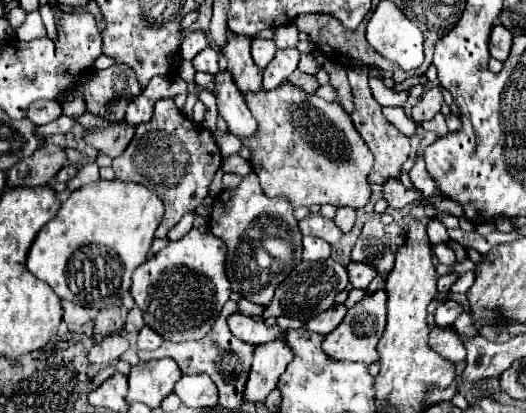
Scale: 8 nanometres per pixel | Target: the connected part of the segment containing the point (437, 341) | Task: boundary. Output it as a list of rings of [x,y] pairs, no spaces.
[[[433,329],[429,333],[429,347],[451,363],[465,361],[465,347],[457,335],[453,335],[453,329]]]

